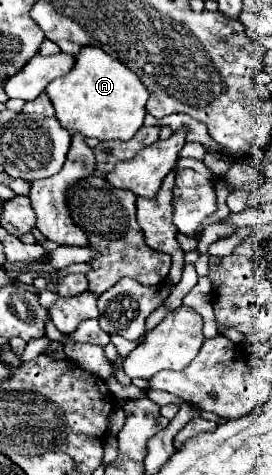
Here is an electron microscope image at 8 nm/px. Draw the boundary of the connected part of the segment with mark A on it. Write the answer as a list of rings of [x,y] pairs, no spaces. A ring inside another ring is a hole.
[[[83,46],[79,54],[75,54],[75,64],[67,76],[55,78],[47,88],[45,88],[53,108],[55,108],[55,118],[63,128],[69,132],[81,132],[89,138],[99,138],[99,140],[129,140],[137,134],[137,130],[143,126],[145,118],[145,102],[149,98],[147,88],[141,84],[141,80],[119,60],[111,58],[97,46]]]

